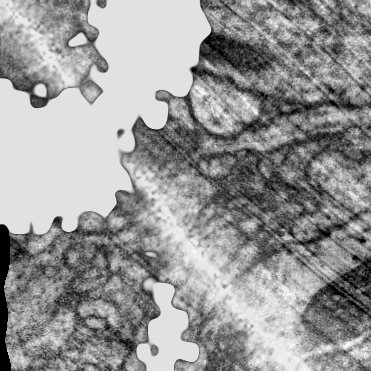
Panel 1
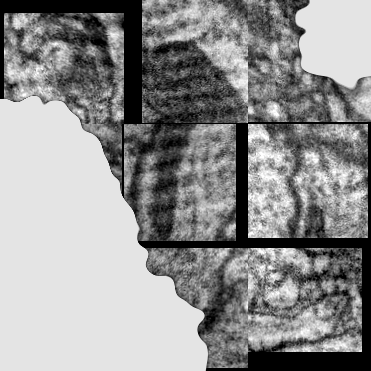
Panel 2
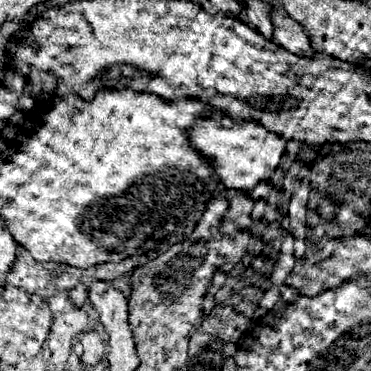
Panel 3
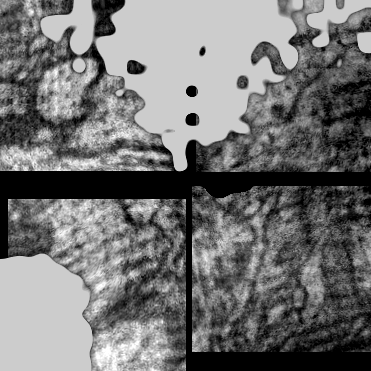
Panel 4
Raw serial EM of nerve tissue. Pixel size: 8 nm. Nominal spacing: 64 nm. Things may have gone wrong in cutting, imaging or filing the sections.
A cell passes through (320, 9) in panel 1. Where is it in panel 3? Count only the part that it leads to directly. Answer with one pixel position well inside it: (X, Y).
(290, 36)

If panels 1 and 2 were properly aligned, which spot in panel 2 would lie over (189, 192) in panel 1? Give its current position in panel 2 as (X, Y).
(274, 38)

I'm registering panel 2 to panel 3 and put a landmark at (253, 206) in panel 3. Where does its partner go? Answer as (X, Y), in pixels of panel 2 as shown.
(320, 93)

